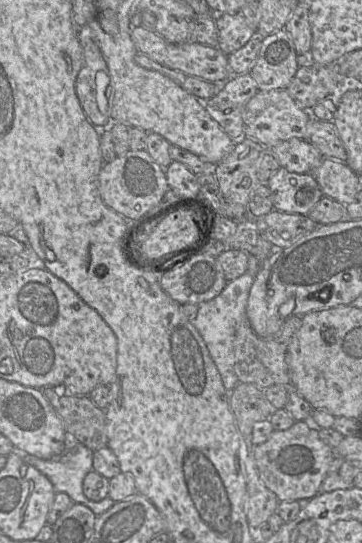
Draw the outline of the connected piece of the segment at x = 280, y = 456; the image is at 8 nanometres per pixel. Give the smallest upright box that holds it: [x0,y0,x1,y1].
[254,420,335,503]

